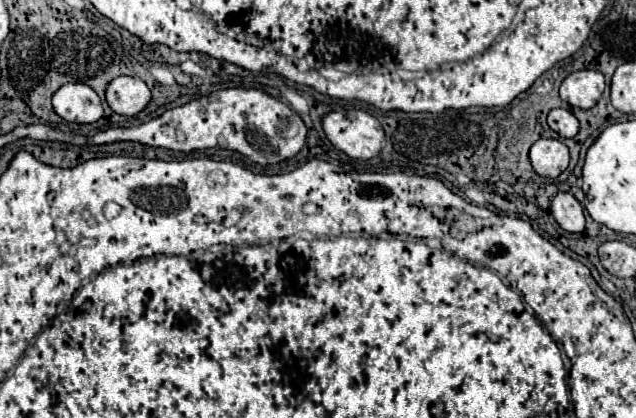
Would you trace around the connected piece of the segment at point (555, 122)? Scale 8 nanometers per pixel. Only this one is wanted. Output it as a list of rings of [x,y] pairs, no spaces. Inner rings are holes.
[[[553,108],[547,114],[547,124],[561,138],[573,138],[579,132],[579,120],[567,108]]]

